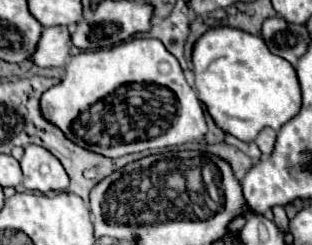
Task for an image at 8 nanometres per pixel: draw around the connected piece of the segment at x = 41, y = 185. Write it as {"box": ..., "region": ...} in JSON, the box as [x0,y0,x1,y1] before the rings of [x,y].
{"box":[21,144,69,194],"region":[[[29,144],[25,148],[25,156],[21,158],[23,170],[23,186],[27,190],[37,190],[43,194],[63,192],[69,186],[69,176],[61,162],[43,146]]]}

